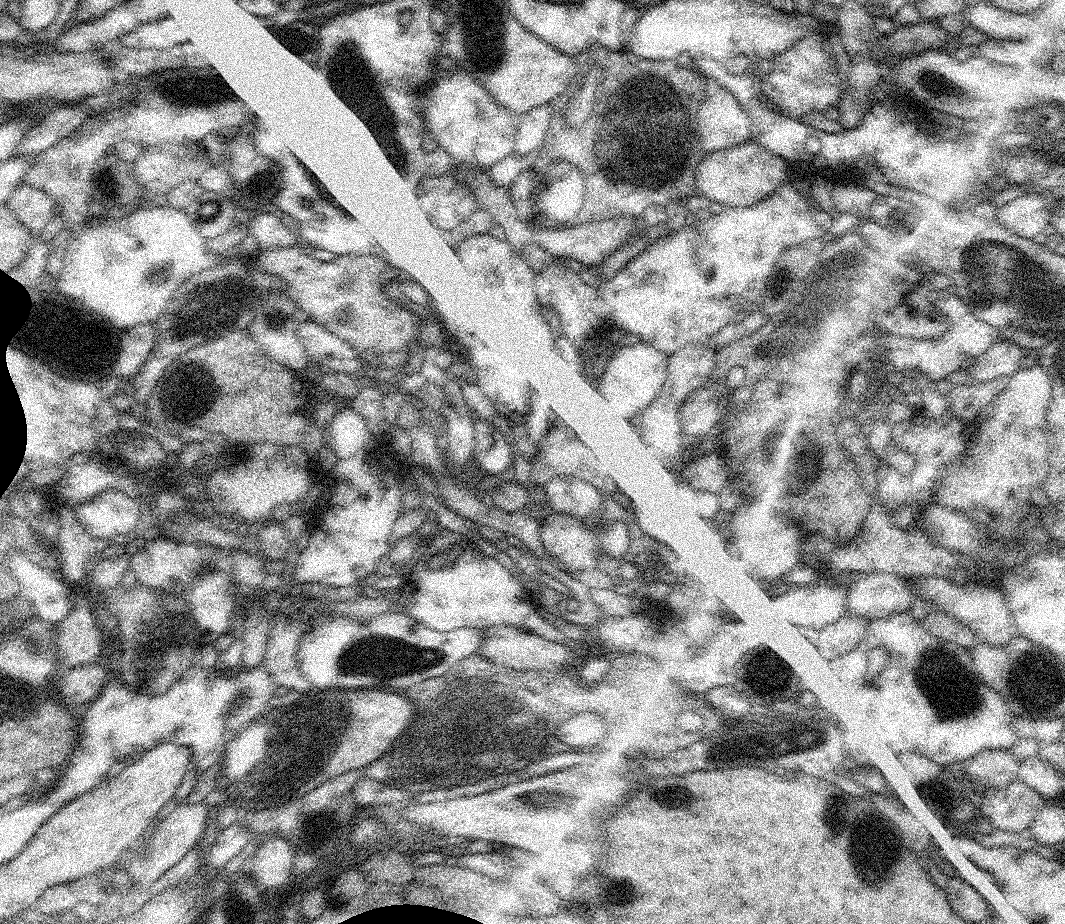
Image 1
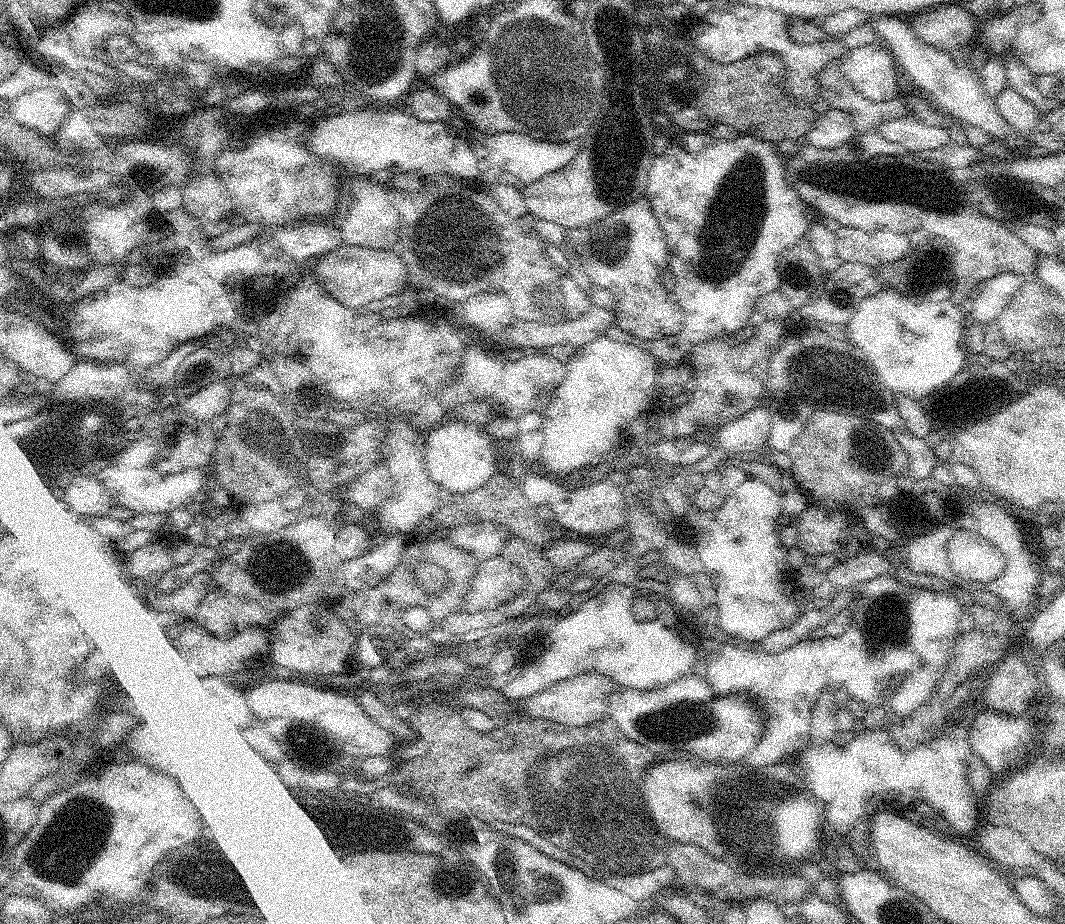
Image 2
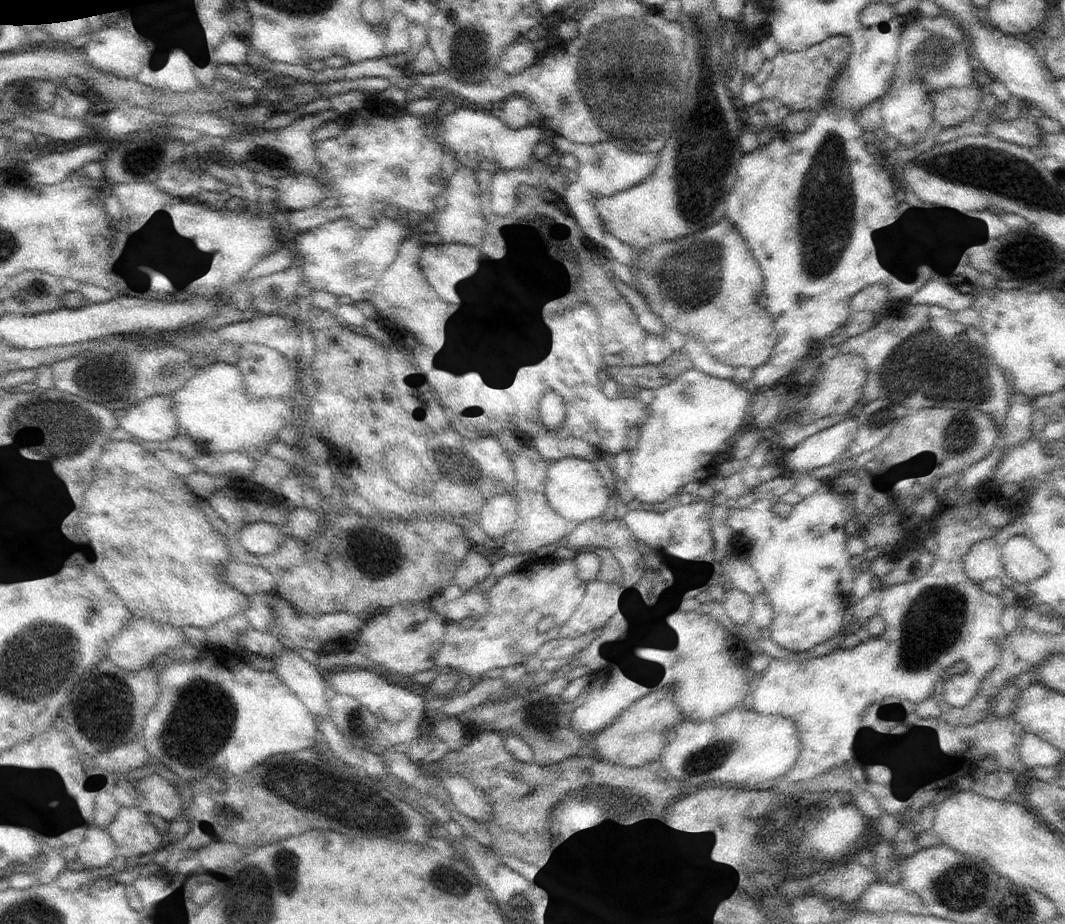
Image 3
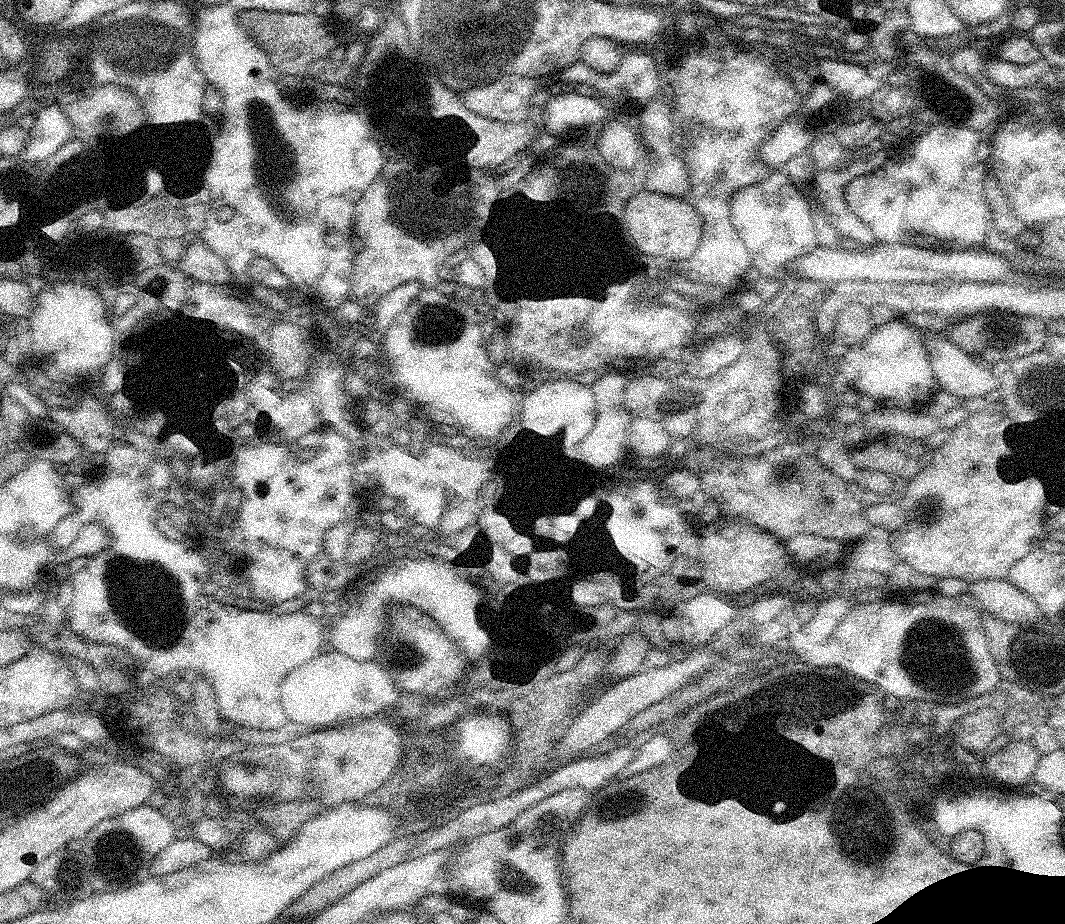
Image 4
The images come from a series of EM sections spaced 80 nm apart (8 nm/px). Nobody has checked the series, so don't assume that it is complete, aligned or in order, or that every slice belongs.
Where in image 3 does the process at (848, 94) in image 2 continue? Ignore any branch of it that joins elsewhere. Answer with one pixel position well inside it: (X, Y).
(951, 107)

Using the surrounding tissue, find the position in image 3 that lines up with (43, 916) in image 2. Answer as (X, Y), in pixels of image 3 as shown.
(165, 805)

